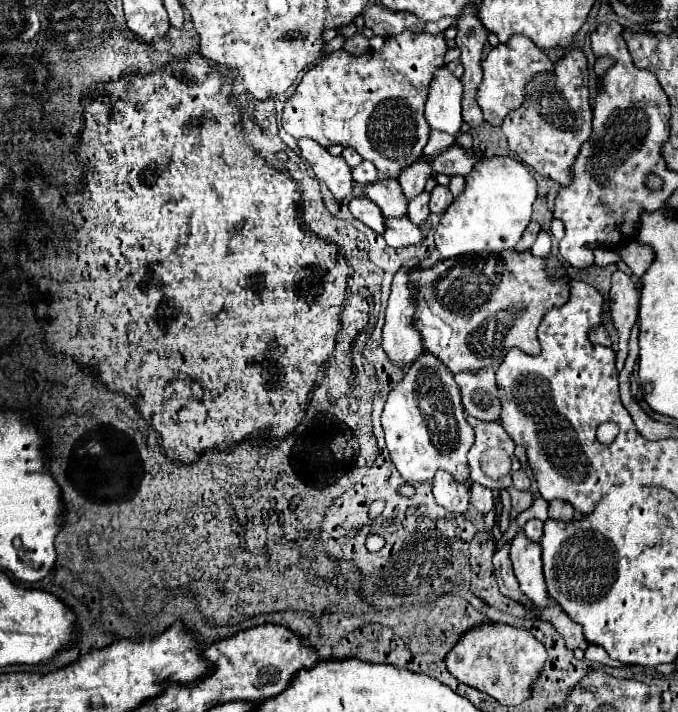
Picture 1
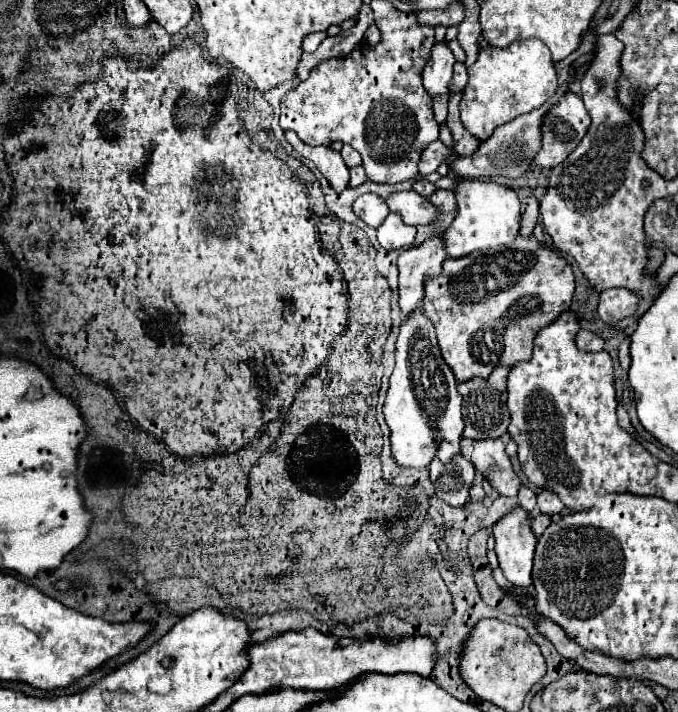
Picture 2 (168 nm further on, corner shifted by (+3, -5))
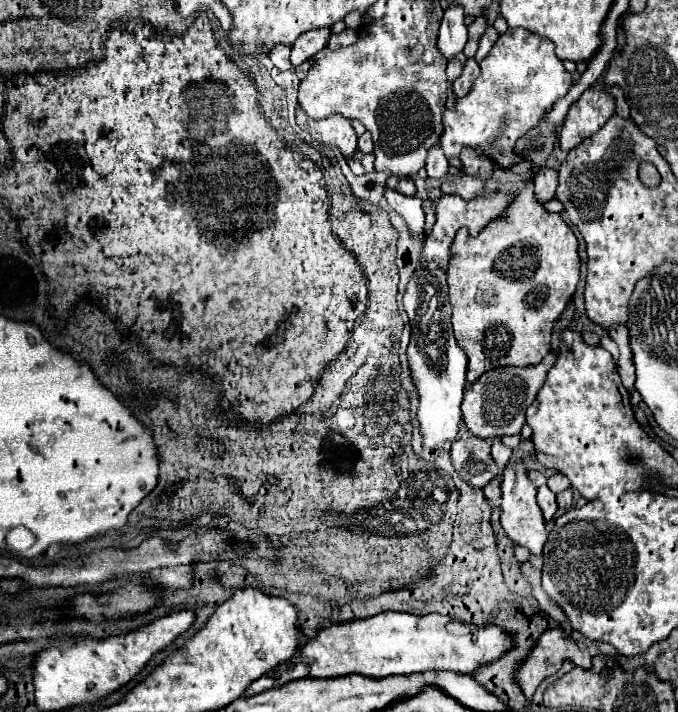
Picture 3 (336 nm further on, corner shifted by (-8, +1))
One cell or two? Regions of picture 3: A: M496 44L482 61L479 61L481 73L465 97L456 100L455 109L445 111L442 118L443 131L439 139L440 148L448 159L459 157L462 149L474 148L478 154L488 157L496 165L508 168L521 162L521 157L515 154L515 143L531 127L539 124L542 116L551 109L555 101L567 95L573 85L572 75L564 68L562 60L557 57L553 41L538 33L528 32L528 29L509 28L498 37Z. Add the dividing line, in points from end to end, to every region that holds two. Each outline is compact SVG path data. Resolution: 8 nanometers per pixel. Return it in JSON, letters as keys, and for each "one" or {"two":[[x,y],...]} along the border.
{"A":"one"}

